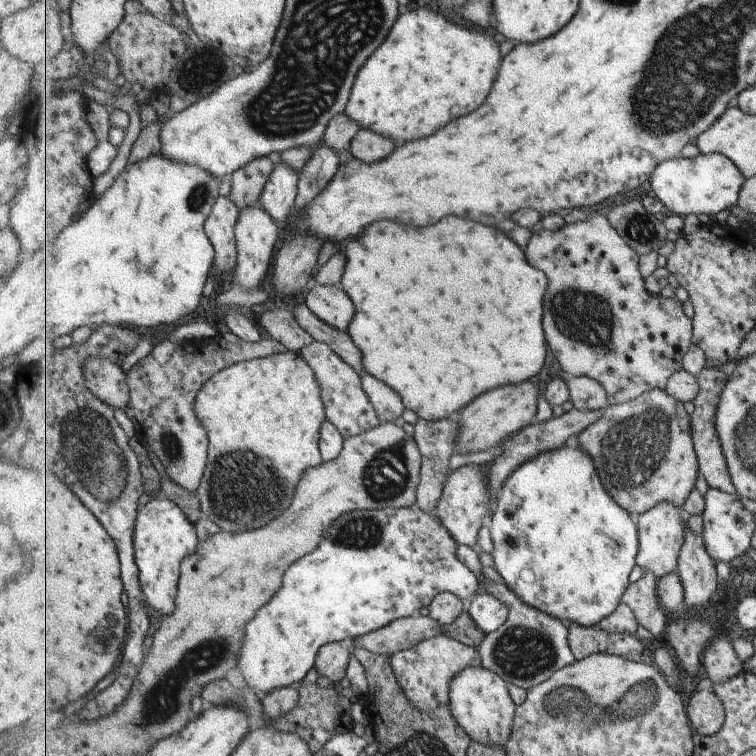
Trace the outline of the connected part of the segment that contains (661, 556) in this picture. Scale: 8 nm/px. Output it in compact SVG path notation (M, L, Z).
M662 502L653 510L640 514L637 519L639 531L638 566L643 571L653 572L658 578L675 572L686 540L687 521L683 508L673 502Z

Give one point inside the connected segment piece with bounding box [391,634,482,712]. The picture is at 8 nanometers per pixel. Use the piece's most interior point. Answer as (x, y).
(425, 672)

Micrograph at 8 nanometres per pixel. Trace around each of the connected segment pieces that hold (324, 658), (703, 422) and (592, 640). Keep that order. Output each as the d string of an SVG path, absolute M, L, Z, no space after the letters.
M346 643L326 644L318 652L314 669L331 683L337 683L347 676L347 666L351 660L351 649Z
M705 367L698 374L700 384L699 398L694 402L694 411L691 414L691 422L693 422L693 436L695 441L695 450L698 452L699 466L702 476L710 488L717 488L721 492L735 495L737 488L733 484L731 472L727 464L726 453L724 452L722 441L717 432L717 424L715 424L715 416L719 410L719 402L723 396L723 390L729 382L729 377L721 372L719 368Z
M571 623L568 626L568 639L577 661L595 653L605 653L640 662L645 652L640 638L627 633L609 634L600 625L586 627Z

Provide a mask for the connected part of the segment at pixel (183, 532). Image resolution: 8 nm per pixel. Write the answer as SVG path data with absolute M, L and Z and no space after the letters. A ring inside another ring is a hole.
M161 495L151 498L140 509L134 534L136 563L143 599L159 617L175 612L183 560L197 552L200 543L195 526L175 500Z

